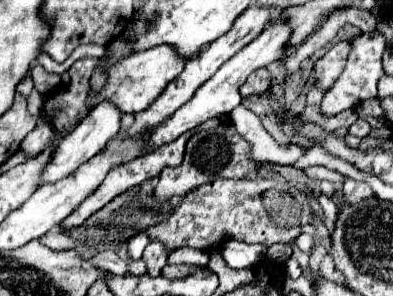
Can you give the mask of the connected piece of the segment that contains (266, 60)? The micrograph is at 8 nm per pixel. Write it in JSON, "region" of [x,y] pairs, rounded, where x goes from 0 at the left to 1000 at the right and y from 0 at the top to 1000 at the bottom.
{"region":[[[710,68],[700,81],[684,81],[639,149],[628,149],[613,176],[603,176],[588,203],[578,203],[517,291],[506,291],[496,324],[481,345],[471,345],[455,372],[445,372],[445,385],[430,405],[420,405],[410,426],[399,426],[389,439],[384,493],[369,514],[384,514],[384,507],[394,507],[394,500],[405,500],[405,493],[415,493],[415,486],[425,486],[425,480],[435,480],[445,466],[455,466],[461,453],[471,453],[481,439],[496,439],[506,419],[527,412],[532,399],[547,399],[547,392],[562,392],[562,385],[583,385],[598,358],[608,358],[613,351],[608,291],[628,270],[628,257],[644,236],[654,236],[664,223],[679,223],[679,216],[690,216],[690,209],[715,196],[715,182],[730,162],[735,115],[740,115],[740,95],[720,68]]]}

